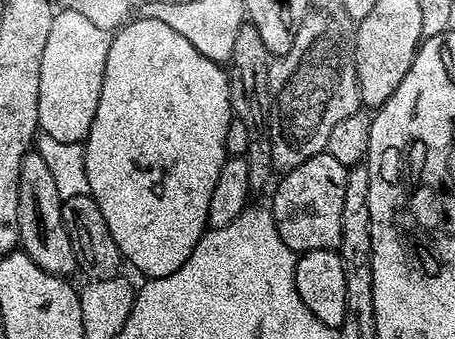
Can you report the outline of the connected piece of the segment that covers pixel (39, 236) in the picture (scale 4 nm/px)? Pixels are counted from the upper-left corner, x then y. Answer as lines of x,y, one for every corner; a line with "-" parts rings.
35,152
25,154
23,164
19,168
20,249
28,258
35,260
39,268
58,276
69,276
72,270
78,269
78,265
71,236
67,236
67,228
63,224
62,201
43,156

